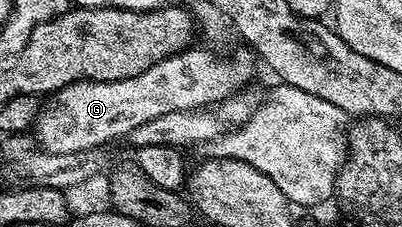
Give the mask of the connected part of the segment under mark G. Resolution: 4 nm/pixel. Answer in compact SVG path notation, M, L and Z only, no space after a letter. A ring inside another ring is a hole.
M241 47L231 57L217 57L206 49L196 48L175 53L134 78L76 81L59 89L43 104L32 126L37 144L45 152L56 155L94 151L99 148L97 145L106 145L117 137L125 138L136 127L160 115L189 113L191 109L221 103L245 90L242 88L253 79L256 57L249 48Z

